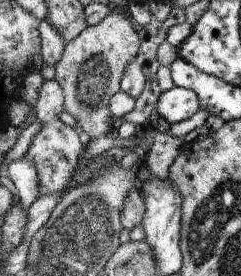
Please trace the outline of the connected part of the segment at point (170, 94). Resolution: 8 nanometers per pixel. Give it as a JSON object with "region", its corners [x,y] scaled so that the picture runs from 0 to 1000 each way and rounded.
{"region":[[[718,315],[664,341],[664,355],[647,370],[643,420],[664,420],[718,453],[788,428],[830,395],[834,362],[813,330]]]}

